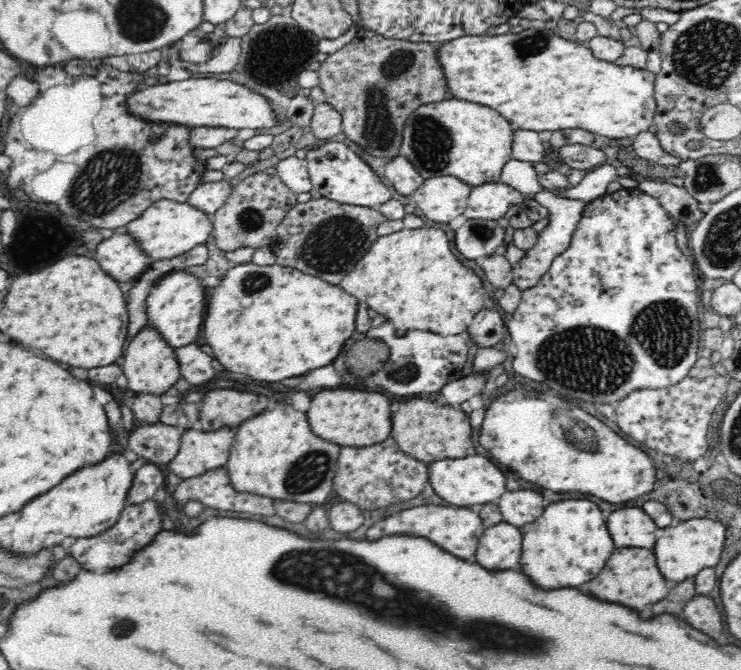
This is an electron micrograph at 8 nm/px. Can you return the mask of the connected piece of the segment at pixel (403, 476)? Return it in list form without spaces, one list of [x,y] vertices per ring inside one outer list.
[[[394,438],[368,448],[342,448],[334,492],[340,500],[352,502],[363,511],[387,507],[417,497],[429,480],[428,466],[406,456]]]

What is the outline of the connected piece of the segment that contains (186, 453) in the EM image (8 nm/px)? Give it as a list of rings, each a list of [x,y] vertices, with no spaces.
[[[223,426],[213,431],[182,431],[179,451],[168,463],[182,480],[226,466],[237,427]]]

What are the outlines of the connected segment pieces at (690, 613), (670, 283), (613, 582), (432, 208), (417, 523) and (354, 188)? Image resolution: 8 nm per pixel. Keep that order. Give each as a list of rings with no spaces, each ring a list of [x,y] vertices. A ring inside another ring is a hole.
[[[700,594],[694,596],[684,608],[684,618],[698,630],[712,636],[714,640],[718,640],[722,636],[724,622],[722,622],[722,616],[720,616],[714,600],[709,596],[700,596]]]
[[[625,188],[605,194],[591,200],[582,213],[582,218],[576,225],[572,235],[570,246],[552,260],[552,266],[548,272],[540,278],[538,284],[528,290],[522,291],[522,298],[516,310],[509,315],[506,326],[511,334],[511,340],[517,346],[517,355],[513,360],[514,372],[540,383],[540,386],[550,386],[549,390],[564,392],[564,396],[572,396],[584,402],[596,402],[600,404],[613,404],[626,399],[630,392],[642,390],[642,388],[666,388],[678,384],[680,380],[688,377],[690,368],[695,366],[698,358],[698,342],[700,342],[700,326],[698,321],[701,297],[698,296],[698,276],[694,274],[694,263],[688,261],[686,256],[676,245],[676,227],[664,210],[664,207],[649,194],[638,188]],[[644,334],[652,334],[652,342],[644,344]]]
[[[616,548],[612,556],[606,560],[604,570],[590,582],[580,586],[582,592],[590,592],[592,596],[608,602],[620,602],[634,610],[642,610],[646,604],[654,604],[662,600],[669,591],[669,582],[660,574],[654,552],[646,548]]]
[[[435,176],[425,179],[410,199],[428,219],[449,223],[463,214],[471,187],[454,176]]]
[[[426,503],[425,505],[414,506],[413,508],[390,514],[388,517],[376,521],[367,529],[365,536],[368,540],[378,540],[378,538],[388,535],[412,535],[414,541],[430,541],[440,546],[444,551],[448,551],[450,554],[467,561],[470,556],[475,555],[478,542],[481,540],[485,529],[479,514],[469,507]]]
[[[328,141],[306,153],[307,167],[313,190],[321,196],[342,204],[375,207],[392,199],[390,188],[385,186],[372,167],[342,142]]]

